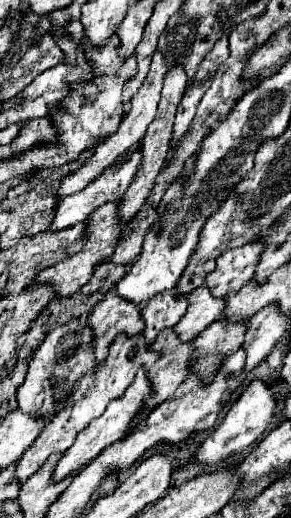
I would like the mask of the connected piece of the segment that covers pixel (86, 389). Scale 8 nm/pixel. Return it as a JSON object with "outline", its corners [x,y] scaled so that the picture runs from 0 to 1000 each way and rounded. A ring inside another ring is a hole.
{"outline":[[[471,645],[457,653],[443,649],[409,649],[388,668],[381,680],[368,687],[368,695],[313,722],[299,722],[285,734],[271,734],[265,753],[244,768],[244,776],[230,776],[230,784],[216,784],[216,792],[203,792],[203,799],[189,799],[189,807],[175,807],[175,815],[162,819],[162,826],[134,838],[134,846],[113,853],[113,861],[72,880],[72,888],[58,892],[58,923],[65,931],[86,931],[107,915],[120,915],[120,907],[134,907],[134,900],[148,900],[148,892],[182,876],[182,873],[223,873],[251,861],[265,838],[306,822],[313,811],[340,807],[354,799],[354,792],[368,788],[368,776],[409,768],[430,761],[436,745],[464,734],[464,722],[478,710],[498,710],[498,703],[526,703],[546,683],[533,683],[526,676],[505,676],[505,660],[491,653],[491,645]]]}

